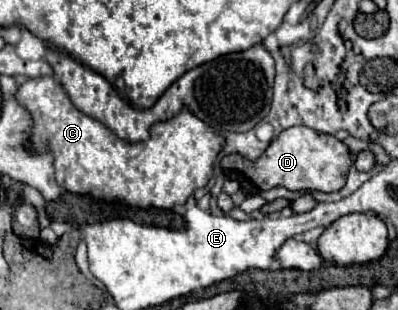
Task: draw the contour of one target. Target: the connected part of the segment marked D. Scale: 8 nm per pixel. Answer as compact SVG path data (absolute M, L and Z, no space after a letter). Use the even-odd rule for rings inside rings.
M293 126L293 128L283 130L257 160L243 158L241 154L229 154L221 160L223 170L243 172L261 190L283 186L287 190L307 190L307 192L341 190L345 186L347 170L351 168L351 164L353 164L351 152L345 142L337 140L331 134L311 130L307 126Z

